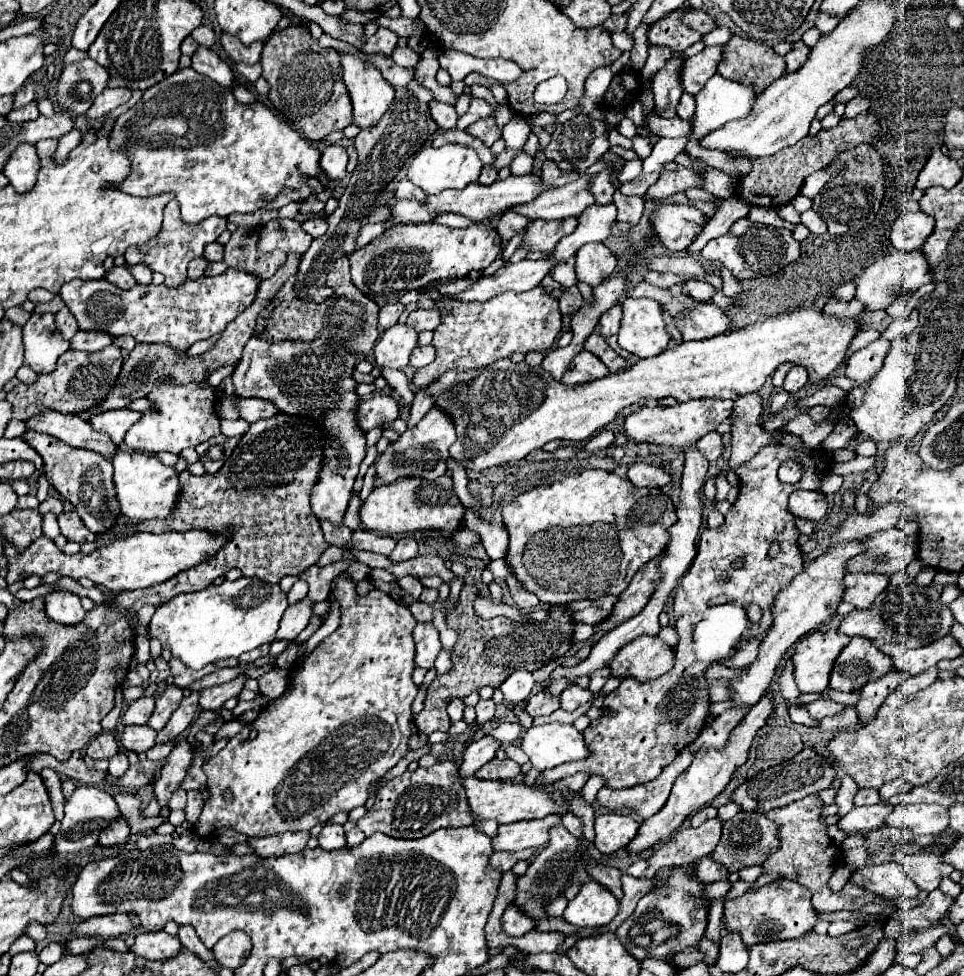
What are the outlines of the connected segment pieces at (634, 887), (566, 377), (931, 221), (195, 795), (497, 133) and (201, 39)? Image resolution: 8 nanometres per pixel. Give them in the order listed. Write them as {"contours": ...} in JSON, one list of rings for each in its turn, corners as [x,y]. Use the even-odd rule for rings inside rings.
{"contours":[[[[623,874],[621,876],[623,898],[619,900],[619,914],[605,928],[601,928],[601,930],[603,932],[615,932],[615,928],[621,926],[633,914],[639,898],[645,896],[647,890],[651,890],[651,882],[655,882],[655,878],[653,880],[643,880],[643,878],[633,878],[629,874]]],[[[583,350],[583,352],[579,352],[579,354],[571,360],[571,364],[569,364],[567,372],[563,374],[561,382],[567,384],[567,386],[575,386],[575,384],[591,382],[591,380],[595,380],[595,378],[603,378],[603,376],[607,376],[607,374],[609,374],[607,366],[605,366],[595,354]]],[[[903,212],[891,228],[891,242],[905,244],[907,250],[921,248],[935,228],[935,218],[925,212]]],[[[189,790],[187,792],[187,806],[185,806],[185,814],[187,814],[187,822],[195,824],[199,814],[203,810],[203,796],[199,790]]],[[[493,116],[473,122],[473,124],[467,128],[467,132],[471,132],[473,136],[477,136],[485,146],[491,146],[495,140],[501,138],[501,130],[497,128],[497,122],[495,122]]],[[[199,26],[199,28],[195,28],[195,30],[191,32],[191,36],[193,36],[201,46],[207,46],[207,48],[213,48],[213,44],[217,42],[215,32],[213,32],[211,28],[207,28],[207,26]]]]}

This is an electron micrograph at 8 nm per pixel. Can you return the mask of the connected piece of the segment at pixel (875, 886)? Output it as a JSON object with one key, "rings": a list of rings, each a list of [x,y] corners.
{"rings":[[[889,862],[881,866],[863,866],[857,868],[851,878],[851,884],[861,886],[879,896],[895,896],[895,898],[917,898],[919,888],[903,874],[901,864]]]}

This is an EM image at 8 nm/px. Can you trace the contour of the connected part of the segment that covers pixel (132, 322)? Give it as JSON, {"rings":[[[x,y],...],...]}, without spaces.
{"rings":[[[229,268],[219,276],[203,276],[195,282],[187,280],[179,288],[137,284],[131,290],[119,290],[103,278],[95,282],[71,280],[63,284],[59,294],[75,314],[79,330],[103,330],[113,336],[129,334],[137,342],[167,342],[179,350],[187,350],[199,340],[221,334],[225,326],[255,300],[259,284],[259,276]]]}

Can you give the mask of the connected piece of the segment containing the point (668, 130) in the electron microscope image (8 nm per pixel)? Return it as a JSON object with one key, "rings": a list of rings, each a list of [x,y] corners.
{"rings":[[[651,111],[645,118],[644,124],[659,137],[676,138],[688,136],[689,122],[680,118],[665,119],[654,115]]]}

